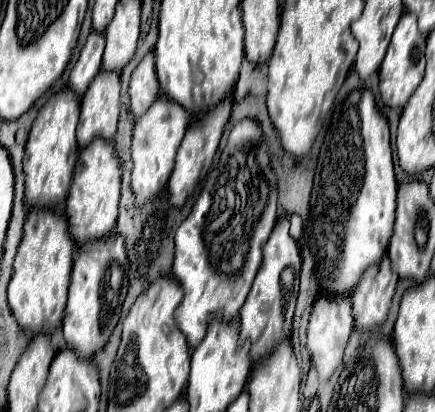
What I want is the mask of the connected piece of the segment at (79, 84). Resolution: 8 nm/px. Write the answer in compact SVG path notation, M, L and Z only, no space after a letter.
M92 30L88 34L88 40L78 56L78 62L74 64L72 72L70 72L70 88L76 90L78 96L84 94L84 90L88 88L88 82L92 82L92 78L98 74L100 66L102 66L102 52L104 52L104 34Z

